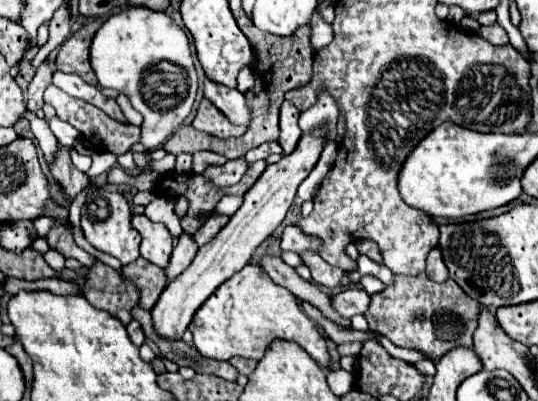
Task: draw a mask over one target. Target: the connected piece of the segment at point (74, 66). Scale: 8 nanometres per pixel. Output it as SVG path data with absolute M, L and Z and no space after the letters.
M91 19L77 33L73 33L69 39L63 41L55 59L55 65L59 71L77 73L89 85L97 85L97 77L89 65L89 45L93 41L95 31L101 25L103 25L103 19Z

